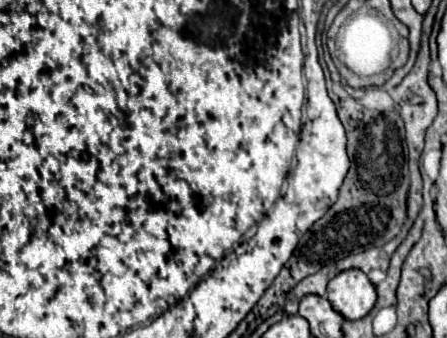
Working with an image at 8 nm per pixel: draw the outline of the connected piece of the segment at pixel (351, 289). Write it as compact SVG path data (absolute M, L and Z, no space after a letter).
M347 269L329 281L327 299L345 319L361 319L373 309L377 293L363 271Z

